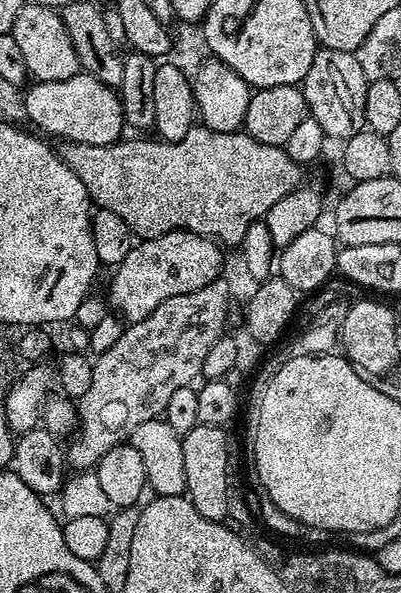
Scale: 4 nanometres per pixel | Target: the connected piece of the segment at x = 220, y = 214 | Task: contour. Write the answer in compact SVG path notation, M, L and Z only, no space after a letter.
M195 127L188 131L188 135L184 135L184 139L179 141L164 141L161 139L153 139L154 141L126 141L127 139L119 139L113 145L93 145L92 143L76 143L75 141L62 141L57 146L56 152L61 157L63 163L73 171L80 179L80 183L84 183L84 187L88 191L91 202L99 209L107 209L113 211L114 214L120 215L120 219L124 219L124 223L128 223L128 227L133 231L135 238L145 239L148 237L159 237L165 233L171 233L177 229L183 229L189 233L195 233L201 237L206 237L210 241L217 241L223 247L241 246L245 232L248 227L257 221L263 220L268 211L272 211L275 203L280 203L280 199L284 199L284 195L288 195L293 189L303 184L304 173L303 166L296 164L281 145L269 145L268 143L260 143L256 139L252 139L250 134L245 131L237 131L233 133L221 133L220 131L210 130L205 127Z

